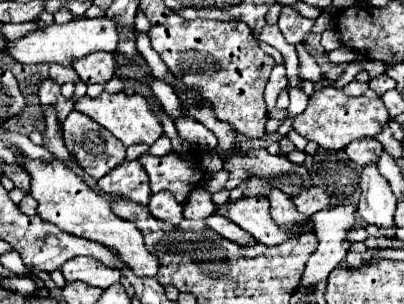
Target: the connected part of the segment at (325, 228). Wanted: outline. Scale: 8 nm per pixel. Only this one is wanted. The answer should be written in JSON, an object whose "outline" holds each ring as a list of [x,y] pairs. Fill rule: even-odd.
{"outline":[[[343,204],[313,214],[313,230],[319,234],[319,246],[305,266],[305,272],[299,280],[301,288],[311,288],[319,282],[325,282],[329,278],[329,272],[345,260],[351,246],[345,238],[353,224],[353,204]]]}

